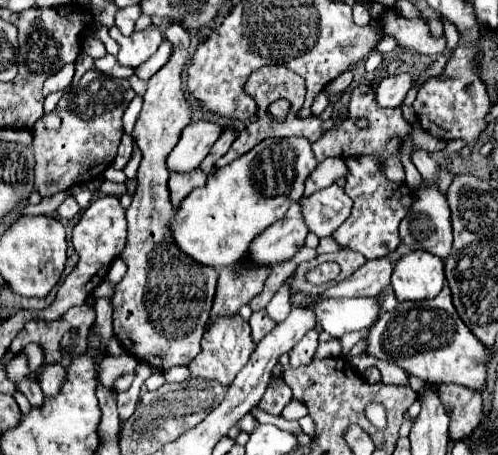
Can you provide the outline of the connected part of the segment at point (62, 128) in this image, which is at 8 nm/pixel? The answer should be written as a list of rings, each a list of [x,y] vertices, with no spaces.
[[[88,71],[82,75],[80,83],[76,89],[72,91],[66,91],[56,109],[52,113],[46,113],[42,115],[34,129],[32,129],[32,149],[34,149],[34,157],[36,157],[36,189],[40,191],[42,197],[46,195],[54,195],[58,191],[66,191],[70,189],[72,185],[80,183],[88,183],[88,181],[94,181],[94,179],[100,179],[104,169],[114,161],[116,157],[116,151],[118,151],[118,145],[120,145],[120,139],[122,139],[122,115],[128,107],[128,103],[132,101],[134,97],[134,91],[130,87],[130,83],[126,79],[116,79],[116,77],[110,77],[110,75],[104,75],[104,73],[98,73],[98,71]]]

